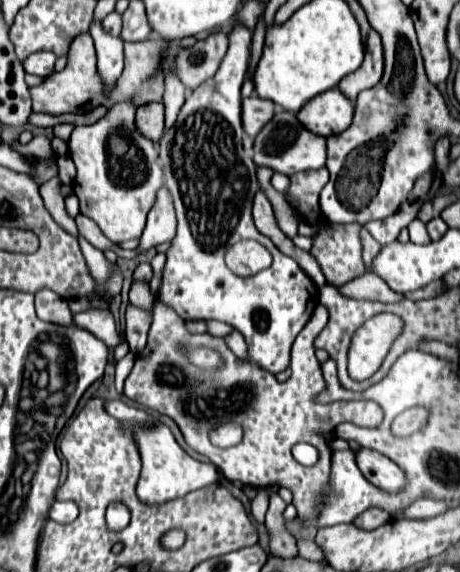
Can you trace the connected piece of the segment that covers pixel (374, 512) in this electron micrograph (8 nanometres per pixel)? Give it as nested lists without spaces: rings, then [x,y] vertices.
[[[374,507],[374,509],[364,511],[364,515],[356,519],[356,525],[362,527],[362,529],[376,529],[376,527],[380,527],[386,521],[390,521],[390,513],[380,511],[380,509]]]

